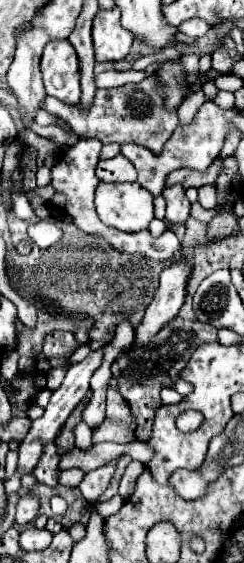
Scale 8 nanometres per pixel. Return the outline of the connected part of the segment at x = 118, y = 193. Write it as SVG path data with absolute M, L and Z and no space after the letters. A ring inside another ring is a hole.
M137 182L99 184L95 206L103 224L129 234L147 230L149 222L155 218L153 194Z

